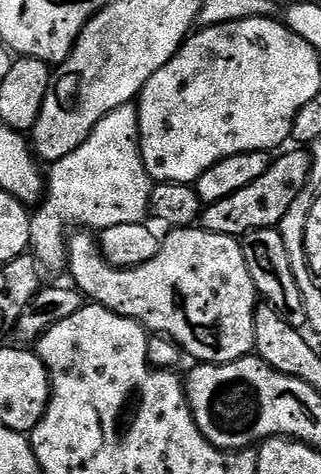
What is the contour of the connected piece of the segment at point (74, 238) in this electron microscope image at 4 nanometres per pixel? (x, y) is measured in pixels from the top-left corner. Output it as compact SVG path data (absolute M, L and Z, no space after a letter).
M174 228L167 234L170 235L161 239L156 256L152 256L148 264L120 270L104 260L93 233L71 233L68 238L68 274L74 277L73 285L93 305L136 320L147 331L168 338L183 355L191 354L199 363L231 362L247 357L254 349L254 307L259 305L260 299L252 284L248 264L244 264L241 241L232 234L217 234L201 228Z

